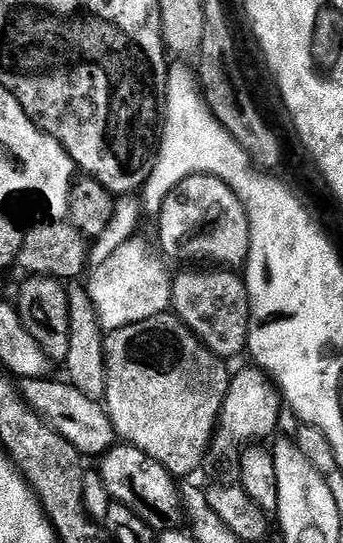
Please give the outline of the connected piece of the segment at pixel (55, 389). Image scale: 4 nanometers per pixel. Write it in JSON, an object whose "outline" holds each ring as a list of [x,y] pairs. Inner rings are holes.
{"outline":[[[50,377],[28,379],[21,384],[20,390],[26,403],[40,418],[56,428],[83,457],[101,457],[116,446],[116,432],[110,414],[99,400],[86,396],[84,392],[69,381],[53,383]]]}

